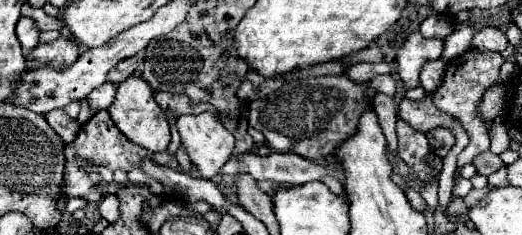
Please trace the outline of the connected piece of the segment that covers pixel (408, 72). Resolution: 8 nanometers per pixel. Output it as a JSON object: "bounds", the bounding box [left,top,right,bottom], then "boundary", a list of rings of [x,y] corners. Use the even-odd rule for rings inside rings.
{"bounds":[397,31,445,89],"boundary":[[[419,31],[409,35],[409,39],[403,43],[403,47],[397,53],[397,69],[407,89],[419,85],[421,67],[429,61],[439,59],[443,53],[443,45],[445,39],[437,39],[437,37],[427,39]]]}

